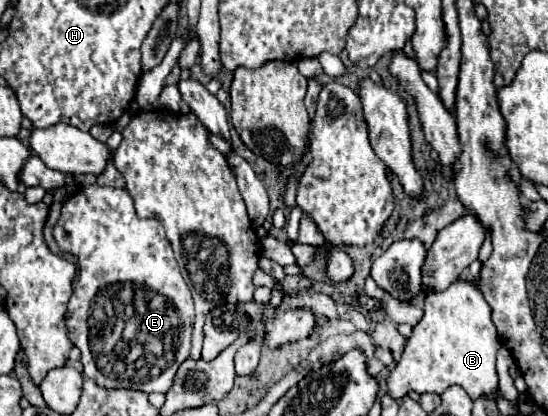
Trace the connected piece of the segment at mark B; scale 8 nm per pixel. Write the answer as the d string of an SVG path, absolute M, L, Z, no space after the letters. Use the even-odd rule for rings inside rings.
M457 278L447 290L427 290L425 316L413 328L401 360L387 376L387 396L399 400L409 392L441 394L453 384L465 388L473 400L483 392L493 394L497 388L495 356L499 346L501 342L491 322L491 308L471 280Z

